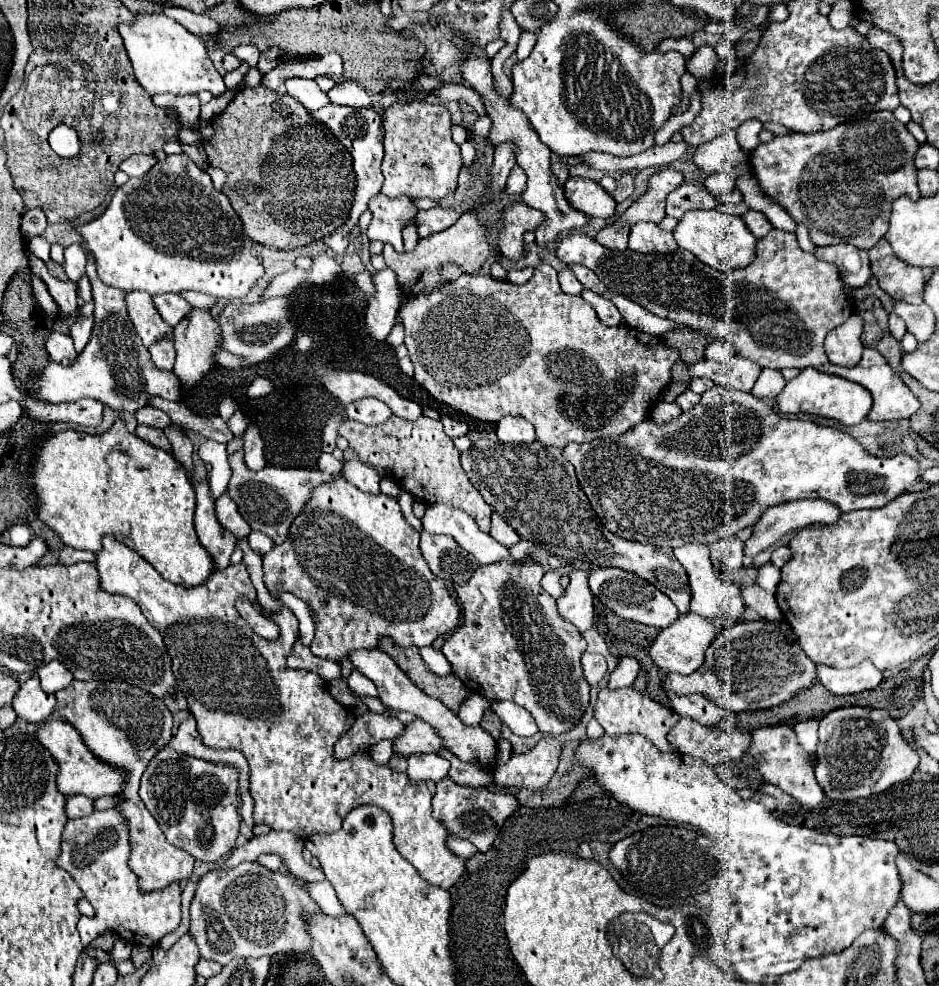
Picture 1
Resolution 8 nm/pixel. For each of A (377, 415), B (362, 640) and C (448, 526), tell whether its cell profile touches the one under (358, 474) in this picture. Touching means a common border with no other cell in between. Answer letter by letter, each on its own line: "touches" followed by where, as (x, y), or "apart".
A: apart
B: touches (356, 485)
C: apart

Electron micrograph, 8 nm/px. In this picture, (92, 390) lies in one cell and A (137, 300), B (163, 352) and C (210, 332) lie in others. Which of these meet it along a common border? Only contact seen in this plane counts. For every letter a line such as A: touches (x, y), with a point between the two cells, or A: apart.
A: touches (132, 323)
B: touches (155, 363)
C: touches (177, 379)

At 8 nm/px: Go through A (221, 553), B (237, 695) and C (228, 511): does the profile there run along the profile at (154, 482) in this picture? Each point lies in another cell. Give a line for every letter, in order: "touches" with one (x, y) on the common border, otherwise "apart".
A: touches (196, 533)
B: touches (150, 563)
C: apart

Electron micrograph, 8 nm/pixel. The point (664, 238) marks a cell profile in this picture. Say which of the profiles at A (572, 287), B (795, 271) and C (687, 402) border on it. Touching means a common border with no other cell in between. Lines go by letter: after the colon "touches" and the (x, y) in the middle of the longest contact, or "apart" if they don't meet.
A: apart
B: touches (651, 253)
C: apart

